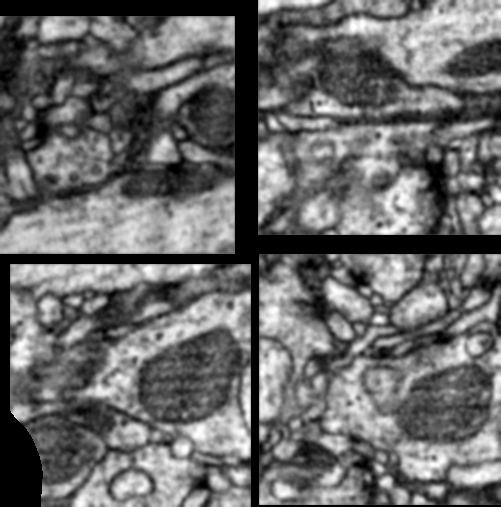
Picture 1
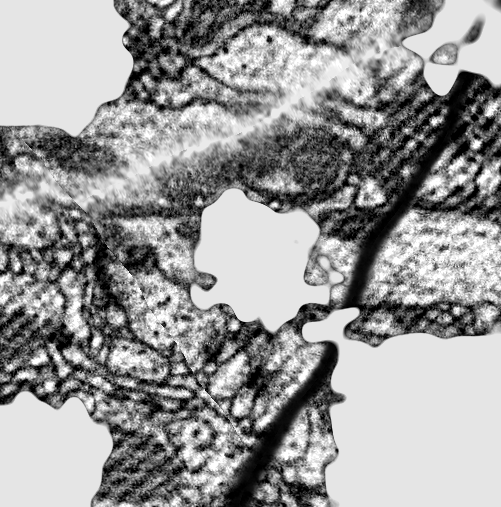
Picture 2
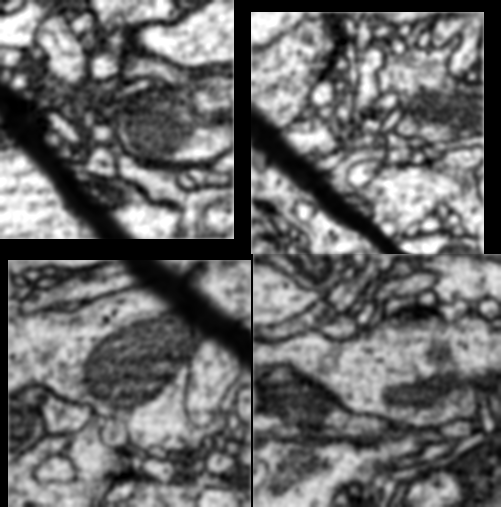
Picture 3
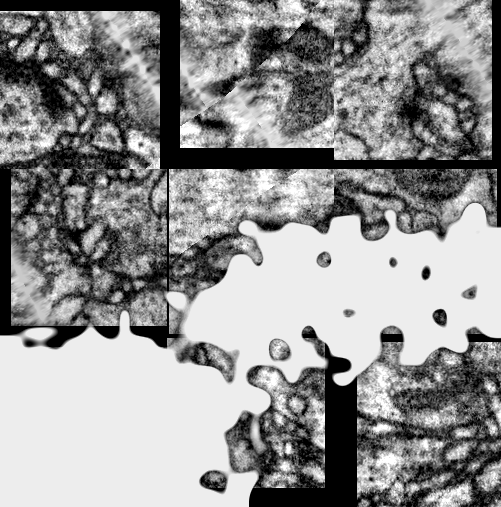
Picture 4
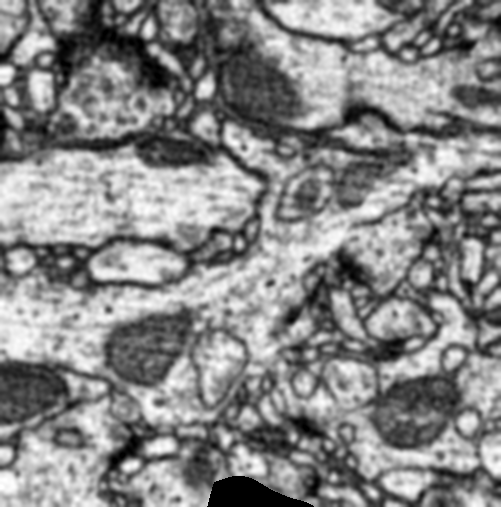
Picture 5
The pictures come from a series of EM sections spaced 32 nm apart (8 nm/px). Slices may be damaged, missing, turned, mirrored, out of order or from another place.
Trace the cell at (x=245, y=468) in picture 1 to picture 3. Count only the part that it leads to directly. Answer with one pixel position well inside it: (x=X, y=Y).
(x=159, y=470)

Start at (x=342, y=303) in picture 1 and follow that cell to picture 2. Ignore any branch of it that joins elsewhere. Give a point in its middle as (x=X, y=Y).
(x=228, y=378)

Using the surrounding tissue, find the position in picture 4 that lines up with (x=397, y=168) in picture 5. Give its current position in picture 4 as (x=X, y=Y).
(x=330, y=118)

